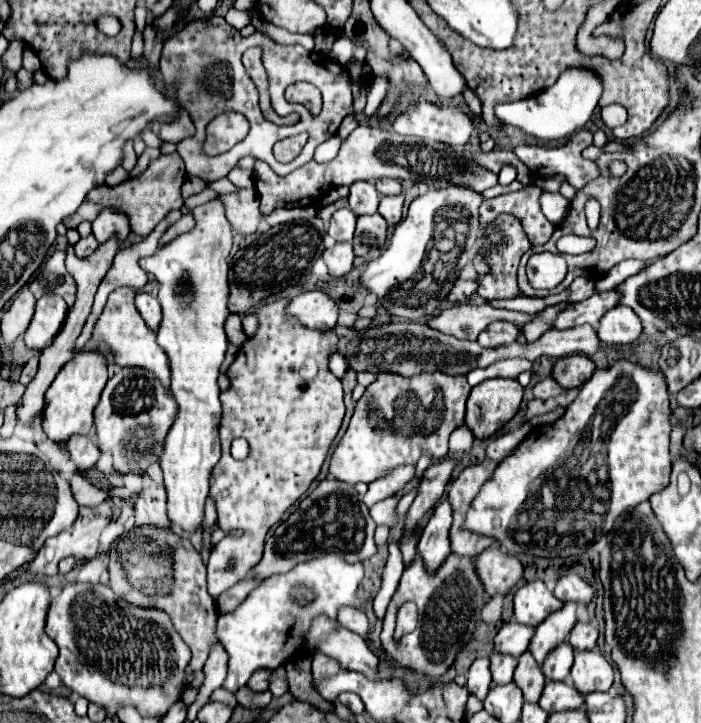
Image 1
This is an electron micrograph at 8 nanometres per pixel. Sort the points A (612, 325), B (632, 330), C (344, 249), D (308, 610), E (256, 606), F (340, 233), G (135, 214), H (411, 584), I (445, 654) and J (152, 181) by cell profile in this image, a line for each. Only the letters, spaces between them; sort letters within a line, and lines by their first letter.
A B
C
D E
F
G J
H I

